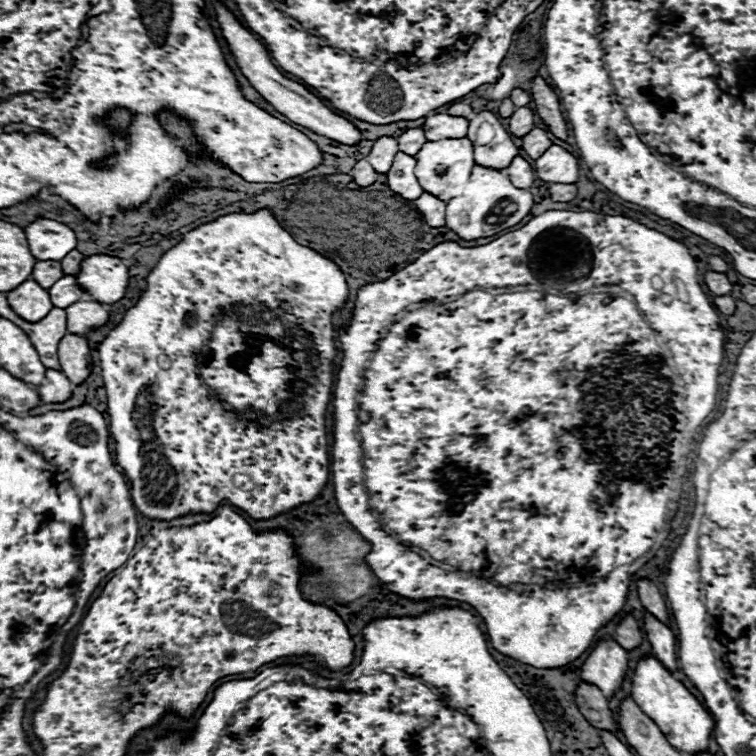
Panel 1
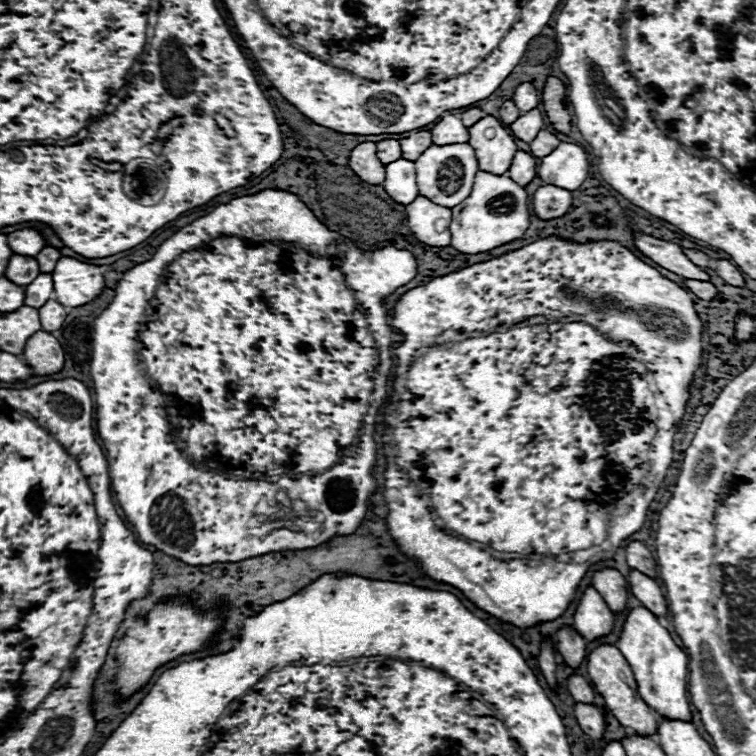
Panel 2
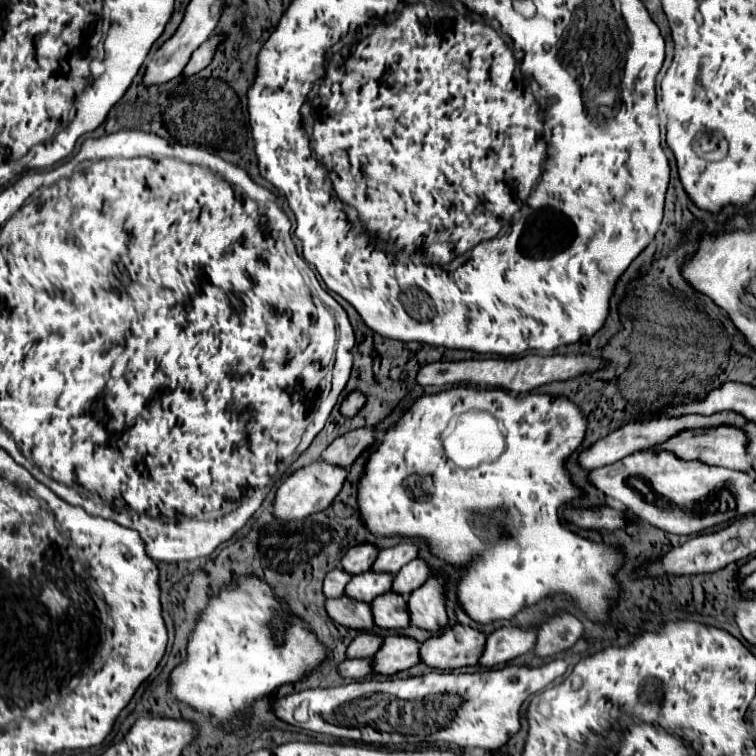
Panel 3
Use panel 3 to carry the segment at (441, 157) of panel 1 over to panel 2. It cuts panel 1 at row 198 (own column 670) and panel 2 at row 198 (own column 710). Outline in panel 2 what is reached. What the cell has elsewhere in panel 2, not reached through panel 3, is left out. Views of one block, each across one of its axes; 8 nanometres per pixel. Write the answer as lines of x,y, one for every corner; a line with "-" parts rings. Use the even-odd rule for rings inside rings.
468,142
464,144
446,144
436,146
432,144
416,162
418,168
418,192
420,196
426,196
428,200
434,200
440,206
454,208
460,204
470,192
474,184
474,176
478,172
478,160

